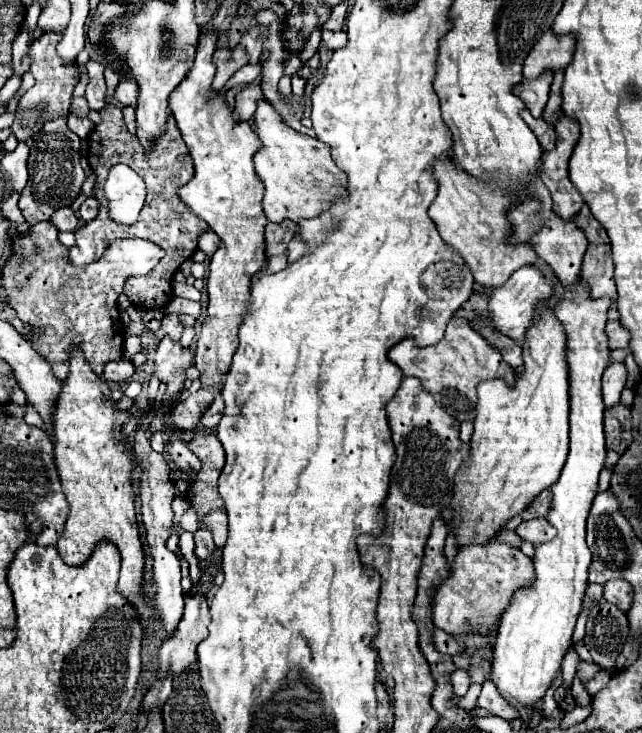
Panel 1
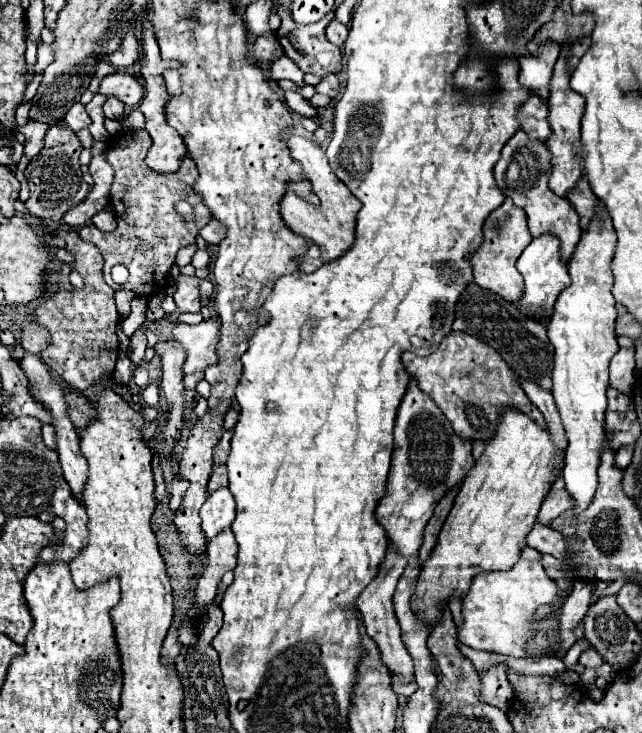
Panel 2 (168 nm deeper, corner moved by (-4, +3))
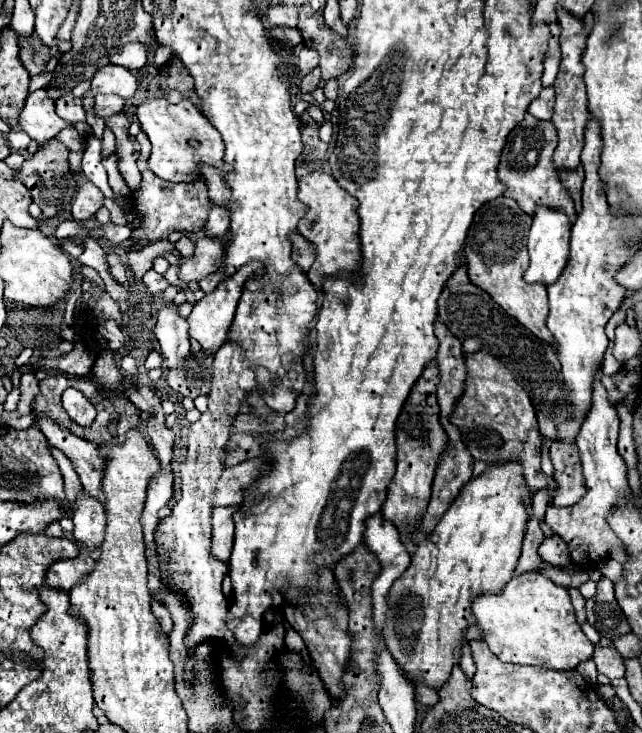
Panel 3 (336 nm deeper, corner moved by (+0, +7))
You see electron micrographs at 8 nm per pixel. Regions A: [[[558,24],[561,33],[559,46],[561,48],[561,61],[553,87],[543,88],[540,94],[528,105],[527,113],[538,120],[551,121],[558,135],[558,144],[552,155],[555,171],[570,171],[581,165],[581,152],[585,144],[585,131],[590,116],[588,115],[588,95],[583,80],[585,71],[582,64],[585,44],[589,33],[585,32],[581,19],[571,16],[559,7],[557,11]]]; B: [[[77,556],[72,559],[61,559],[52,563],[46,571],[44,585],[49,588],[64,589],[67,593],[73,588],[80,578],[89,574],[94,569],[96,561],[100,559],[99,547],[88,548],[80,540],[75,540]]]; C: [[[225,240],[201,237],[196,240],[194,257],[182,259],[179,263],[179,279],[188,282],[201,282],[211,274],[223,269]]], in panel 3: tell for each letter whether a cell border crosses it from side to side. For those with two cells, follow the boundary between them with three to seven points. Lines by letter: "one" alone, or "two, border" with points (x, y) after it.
A: two, border (553, 86), (554, 100), (552, 103), (551, 120)
B: one
C: one

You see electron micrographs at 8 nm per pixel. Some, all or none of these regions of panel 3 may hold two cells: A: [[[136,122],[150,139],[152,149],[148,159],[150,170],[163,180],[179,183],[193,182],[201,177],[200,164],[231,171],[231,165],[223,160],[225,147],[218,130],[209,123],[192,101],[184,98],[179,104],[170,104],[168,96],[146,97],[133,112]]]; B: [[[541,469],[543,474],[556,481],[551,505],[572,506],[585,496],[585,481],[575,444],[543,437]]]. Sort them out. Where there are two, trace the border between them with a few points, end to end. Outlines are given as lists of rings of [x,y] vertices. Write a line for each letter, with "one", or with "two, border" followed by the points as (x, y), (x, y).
A: one
B: two, border (554, 441), (549, 447), (553, 476)

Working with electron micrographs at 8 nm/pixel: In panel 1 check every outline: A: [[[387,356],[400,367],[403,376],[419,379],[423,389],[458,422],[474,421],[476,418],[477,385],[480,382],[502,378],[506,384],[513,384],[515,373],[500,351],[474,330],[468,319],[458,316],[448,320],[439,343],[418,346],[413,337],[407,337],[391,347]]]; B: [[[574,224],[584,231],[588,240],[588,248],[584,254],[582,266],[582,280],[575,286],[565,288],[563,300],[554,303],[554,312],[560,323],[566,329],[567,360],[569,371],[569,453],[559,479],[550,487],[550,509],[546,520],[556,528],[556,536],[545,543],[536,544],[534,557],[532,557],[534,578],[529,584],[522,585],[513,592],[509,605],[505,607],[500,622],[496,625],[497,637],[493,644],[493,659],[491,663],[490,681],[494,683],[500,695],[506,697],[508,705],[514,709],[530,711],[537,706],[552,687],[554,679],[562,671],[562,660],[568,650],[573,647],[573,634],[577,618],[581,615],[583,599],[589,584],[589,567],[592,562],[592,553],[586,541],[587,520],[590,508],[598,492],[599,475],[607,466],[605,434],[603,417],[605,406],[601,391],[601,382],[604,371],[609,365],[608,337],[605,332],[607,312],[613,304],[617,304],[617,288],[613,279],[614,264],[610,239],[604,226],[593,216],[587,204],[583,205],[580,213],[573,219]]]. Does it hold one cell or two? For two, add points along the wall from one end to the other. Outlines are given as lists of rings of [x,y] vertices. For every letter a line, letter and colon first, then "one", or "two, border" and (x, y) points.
A: one
B: two, border (582, 279), (588, 287), (588, 294), (592, 298), (607, 296), (613, 303)

